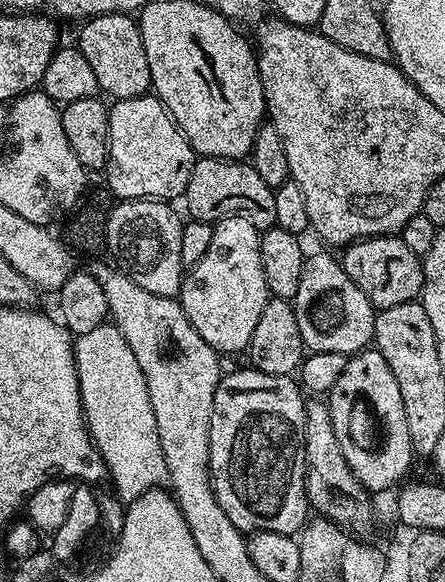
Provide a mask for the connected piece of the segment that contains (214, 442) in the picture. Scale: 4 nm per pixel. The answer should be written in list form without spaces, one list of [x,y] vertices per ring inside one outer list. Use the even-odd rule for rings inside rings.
[[[245,367],[233,373],[225,372],[214,391],[208,472],[212,475],[212,490],[218,503],[222,503],[222,511],[230,515],[230,523],[245,535],[258,532],[296,535],[310,517],[306,487],[306,397],[301,386],[292,380],[291,376],[266,375]]]

